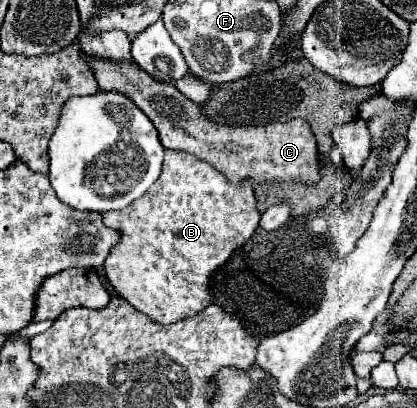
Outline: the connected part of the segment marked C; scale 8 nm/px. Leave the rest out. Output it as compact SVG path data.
M86 58L86 62L92 66L100 90L124 94L152 120L164 148L190 152L196 158L212 164L216 170L224 172L232 182L252 178L254 184L276 180L300 180L314 184L320 178L316 138L308 122L302 118L268 126L216 126L208 122L196 102L180 94L176 86L156 82L138 66L98 62L94 58Z

